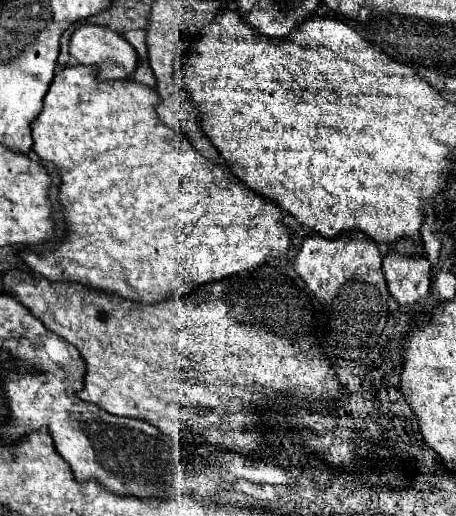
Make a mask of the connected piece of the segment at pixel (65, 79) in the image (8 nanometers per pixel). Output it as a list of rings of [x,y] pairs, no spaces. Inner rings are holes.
[[[66,66],[54,76],[44,96],[42,114],[32,122],[32,150],[41,161],[52,162],[58,168],[66,236],[54,250],[20,254],[24,264],[46,280],[80,282],[138,302],[166,300],[180,286],[196,288],[238,272],[242,274],[236,278],[248,276],[246,288],[250,288],[250,292],[254,290],[254,308],[274,302],[286,304],[280,306],[280,310],[302,310],[288,304],[318,302],[304,280],[294,272],[292,260],[284,256],[290,246],[290,234],[282,220],[284,212],[280,206],[258,198],[246,184],[232,180],[224,164],[214,166],[196,152],[188,138],[160,124],[156,114],[158,100],[160,96],[154,88],[132,80],[98,82],[96,68],[88,66]],[[266,256],[278,256],[278,260],[266,262]]]

